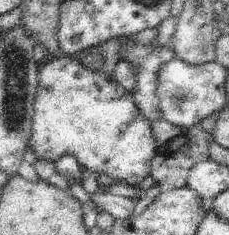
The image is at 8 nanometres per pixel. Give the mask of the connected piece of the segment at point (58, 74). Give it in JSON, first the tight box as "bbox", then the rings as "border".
{"bbox":[27,55,158,186],"border":[[[68,55],[58,58],[50,58],[40,68],[37,84],[37,91],[35,96],[35,114],[33,117],[33,125],[31,128],[31,135],[27,142],[27,147],[31,148],[36,154],[37,160],[48,160],[48,162],[57,162],[63,156],[74,155],[77,158],[79,166],[84,166],[88,170],[88,173],[99,172],[104,173],[114,178],[114,180],[128,183],[132,186],[138,186],[148,175],[151,169],[151,162],[153,156],[157,153],[158,148],[155,146],[155,138],[150,129],[150,121],[141,113],[141,110],[137,107],[135,100],[130,96],[129,92],[115,79],[113,73],[105,72],[104,69],[90,70],[82,64],[79,59],[76,59],[73,55]]]}

